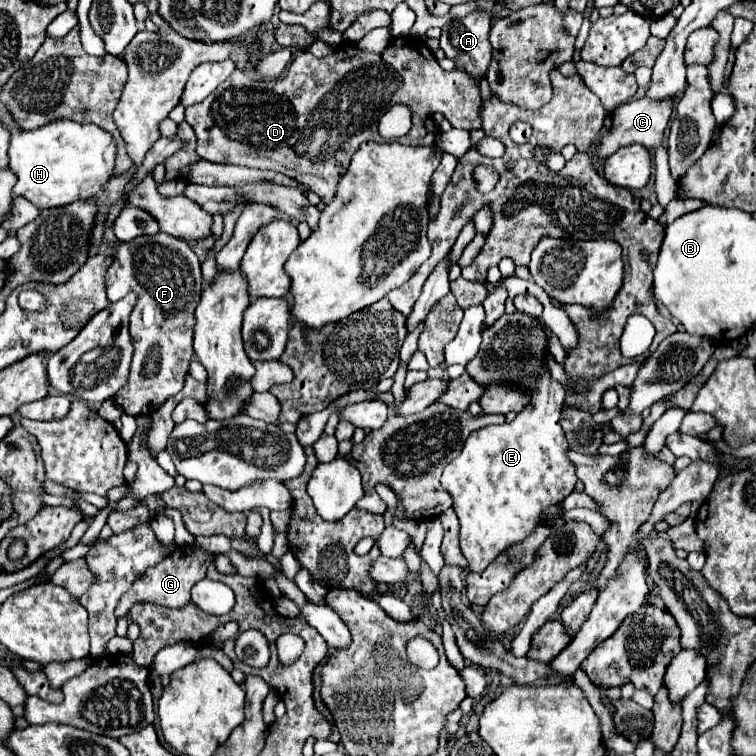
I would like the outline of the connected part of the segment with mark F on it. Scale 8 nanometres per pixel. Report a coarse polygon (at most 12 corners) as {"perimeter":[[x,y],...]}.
{"perimeter":[[167,233],[115,247],[107,297],[137,293],[115,403],[155,413],[193,357],[201,265]]}

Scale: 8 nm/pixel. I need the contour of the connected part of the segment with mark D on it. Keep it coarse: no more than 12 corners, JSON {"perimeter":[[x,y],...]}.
{"perimeter":[[425,41],[241,69],[185,109],[201,159],[283,173],[329,203],[379,117],[482,127],[477,81]]}

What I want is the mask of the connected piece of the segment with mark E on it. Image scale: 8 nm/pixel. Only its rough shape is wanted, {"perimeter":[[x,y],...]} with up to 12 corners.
{"perimeter":[[503,315],[467,373],[529,405],[445,469],[481,573],[577,483],[537,319]]}

